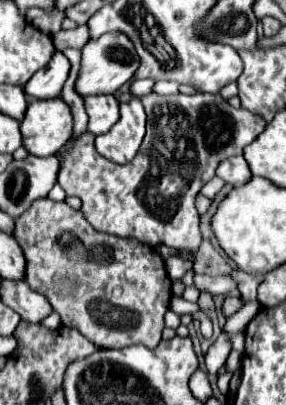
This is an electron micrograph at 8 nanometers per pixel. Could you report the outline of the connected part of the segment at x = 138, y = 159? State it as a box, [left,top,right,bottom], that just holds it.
[57,92,267,250]

